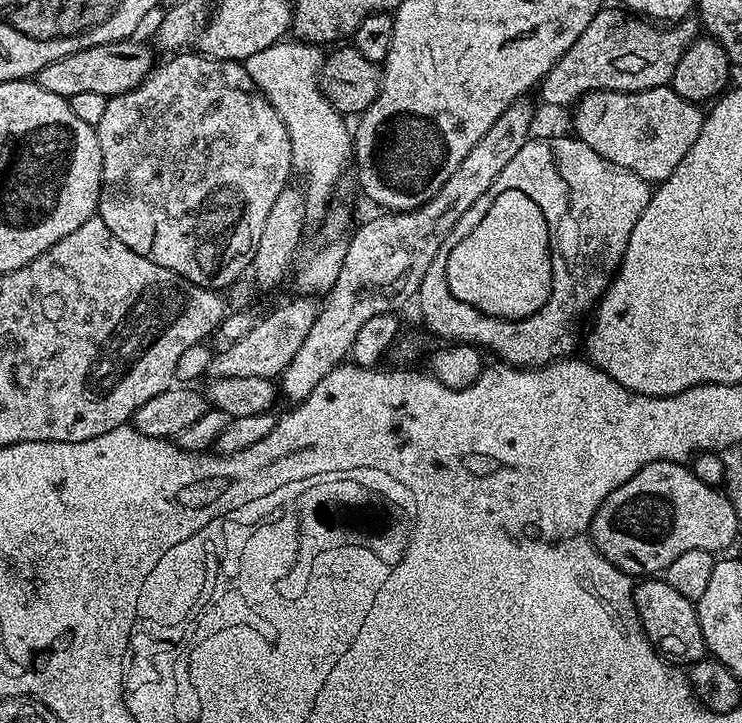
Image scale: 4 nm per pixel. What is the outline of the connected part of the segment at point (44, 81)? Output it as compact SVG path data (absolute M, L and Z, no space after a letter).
M136 38L115 40L102 46L90 46L90 50L78 50L78 54L66 54L66 58L58 58L54 62L42 66L42 70L36 73L34 79L36 83L42 86L42 90L50 90L50 94L58 94L65 98L74 94L87 94L89 90L93 94L102 94L107 97L126 94L137 88L154 67L154 61L152 61L153 49L151 47L148 49L146 45L139 44L138 41L139 39Z

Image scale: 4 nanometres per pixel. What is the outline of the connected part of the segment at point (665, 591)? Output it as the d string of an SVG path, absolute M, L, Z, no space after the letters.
M663 578L641 579L634 587L634 606L638 610L644 632L648 635L649 644L661 657L684 666L691 666L696 661L705 659L702 626L698 626L695 603L682 598L682 594L674 590L674 586L670 586Z

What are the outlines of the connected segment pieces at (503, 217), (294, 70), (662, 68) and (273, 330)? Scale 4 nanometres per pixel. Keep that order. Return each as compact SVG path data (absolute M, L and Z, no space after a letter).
M502 190L492 197L486 214L482 214L482 222L478 222L462 242L448 249L446 282L456 300L499 320L525 320L542 310L552 293L552 245L538 202L534 202L530 194L522 194L522 190Z
M285 38L258 54L250 54L242 63L246 74L256 83L256 91L268 99L270 106L282 118L286 134L290 134L292 167L304 175L302 187L309 209L320 208L332 196L332 187L340 180L344 167L349 167L354 154L354 136L345 117L328 101L320 89L320 68L325 53L315 44Z
M611 6L600 9L600 13L582 30L578 42L558 58L558 62L538 85L538 93L548 104L553 104L556 108L564 108L575 105L588 92L641 92L651 88L663 88L671 81L674 70L678 66L678 58L686 54L686 50L692 45L692 41L697 39L698 24L695 19L685 18L671 26L661 26L647 18L641 18L627 11L619 10L615 12Z
M297 295L297 300L288 300L280 304L269 316L255 321L248 334L232 343L225 343L224 349L213 351L207 375L215 378L266 378L272 380L290 366L294 354L298 354L298 346L306 342L306 334L310 334L310 326L314 326L314 318L318 304L311 295Z

